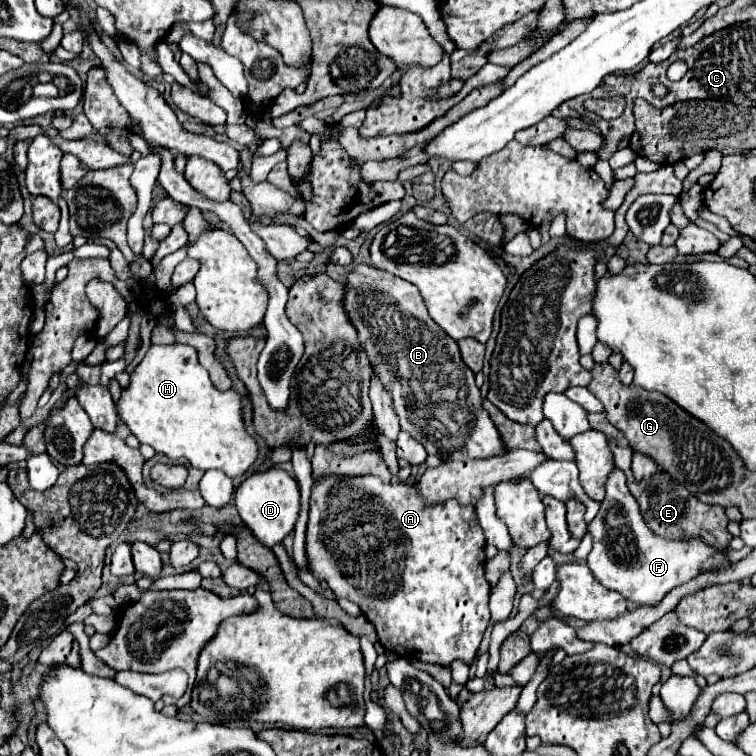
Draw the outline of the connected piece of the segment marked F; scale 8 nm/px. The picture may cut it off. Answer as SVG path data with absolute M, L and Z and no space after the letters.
M614 469L610 473L608 483L606 483L606 497L600 505L600 511L598 511L596 519L588 525L586 531L592 535L592 551L586 559L586 565L590 567L594 577L606 589L622 593L628 601L632 601L638 607L656 607L664 599L664 595L668 591L672 591L674 587L698 577L704 571L720 571L720 569L730 567L726 553L720 551L720 549L714 549L712 545L706 545L706 541L702 541L700 537L688 537L688 539L674 541L674 539L654 535L652 529L644 523L644 519L640 515L640 509L638 509L638 503L632 497L632 493L628 491L626 477L620 469Z

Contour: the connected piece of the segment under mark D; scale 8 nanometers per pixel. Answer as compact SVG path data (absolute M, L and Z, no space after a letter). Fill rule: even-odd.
M274 467L274 469L256 473L248 477L246 481L242 481L236 489L234 503L236 503L236 509L242 521L252 529L256 539L272 549L272 545L282 543L284 537L288 537L294 531L294 525L300 513L300 491L298 491L298 483L294 477Z

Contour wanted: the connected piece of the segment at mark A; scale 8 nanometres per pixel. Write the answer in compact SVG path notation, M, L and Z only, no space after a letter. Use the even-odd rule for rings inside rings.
M374 475L368 477L320 477L312 485L312 495L310 495L310 515L308 515L308 529L306 529L306 559L308 559L308 571L318 579L326 581L336 599L344 597L360 605L362 613L366 619L376 627L380 643L390 649L396 655L408 657L408 659L418 659L424 663L440 663L440 665L450 665L454 659L462 659L464 663L472 663L478 651L478 645L482 641L482 635L490 623L490 609L488 609L488 599L490 599L490 585L484 579L484 533L482 527L478 525L474 507L470 505L458 505L458 501L450 499L446 503L438 505L426 505L422 501L422 495L418 489L410 483L384 483Z

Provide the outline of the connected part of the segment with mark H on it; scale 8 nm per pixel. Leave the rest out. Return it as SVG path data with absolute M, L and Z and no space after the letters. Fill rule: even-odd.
M152 345L130 375L130 387L122 391L116 407L120 421L128 425L140 443L148 443L170 459L186 459L196 469L220 469L228 477L236 479L244 475L258 459L258 443L244 427L240 393L234 387L228 391L216 389L208 377L208 371L198 363L196 349L190 345Z

